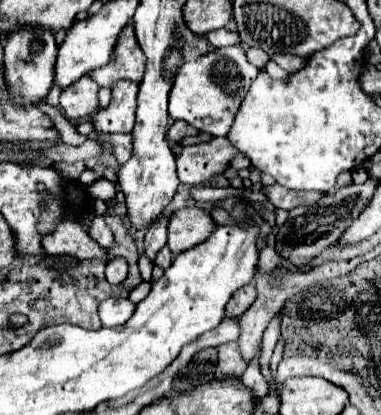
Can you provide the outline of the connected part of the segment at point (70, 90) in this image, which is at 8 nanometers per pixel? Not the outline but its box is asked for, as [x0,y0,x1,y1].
[60,75,100,119]

